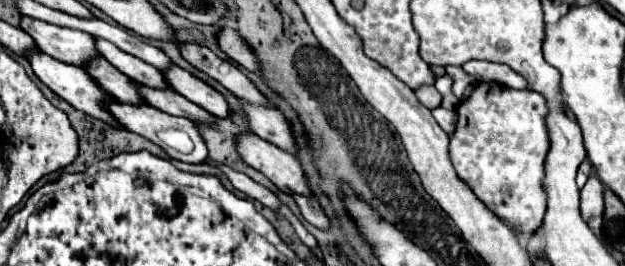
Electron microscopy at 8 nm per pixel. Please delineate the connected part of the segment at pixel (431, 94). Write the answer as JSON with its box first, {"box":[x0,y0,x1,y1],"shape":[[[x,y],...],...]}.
{"box":[414,85,442,109],"shape":[[[426,85],[426,87],[422,87],[422,89],[416,89],[414,93],[416,93],[416,97],[418,97],[428,109],[438,107],[440,101],[442,101],[442,95],[436,91],[434,85]]]}

